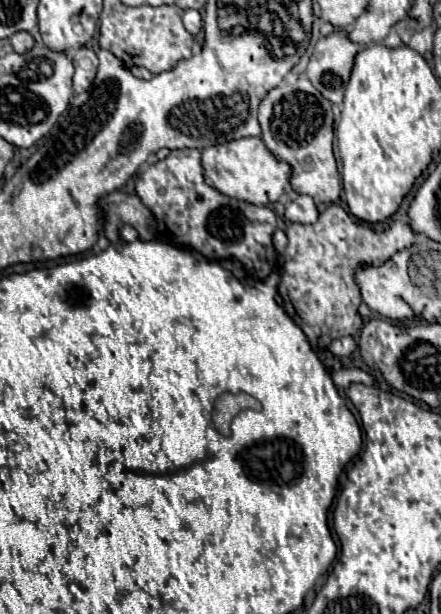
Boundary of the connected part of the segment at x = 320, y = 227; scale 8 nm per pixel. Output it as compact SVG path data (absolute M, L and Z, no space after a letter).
M330 205L324 213L320 213L320 221L314 225L290 223L286 227L286 235L286 265L278 293L284 299L284 309L288 315L292 303L294 313L300 319L300 327L316 351L324 351L324 347L336 337L356 335L362 327L362 319L356 313L362 303L358 285L354 283L356 267L366 263L380 265L396 251L410 247L416 239L416 233L408 223L394 221L388 229L376 231L366 221L352 217L340 205Z

